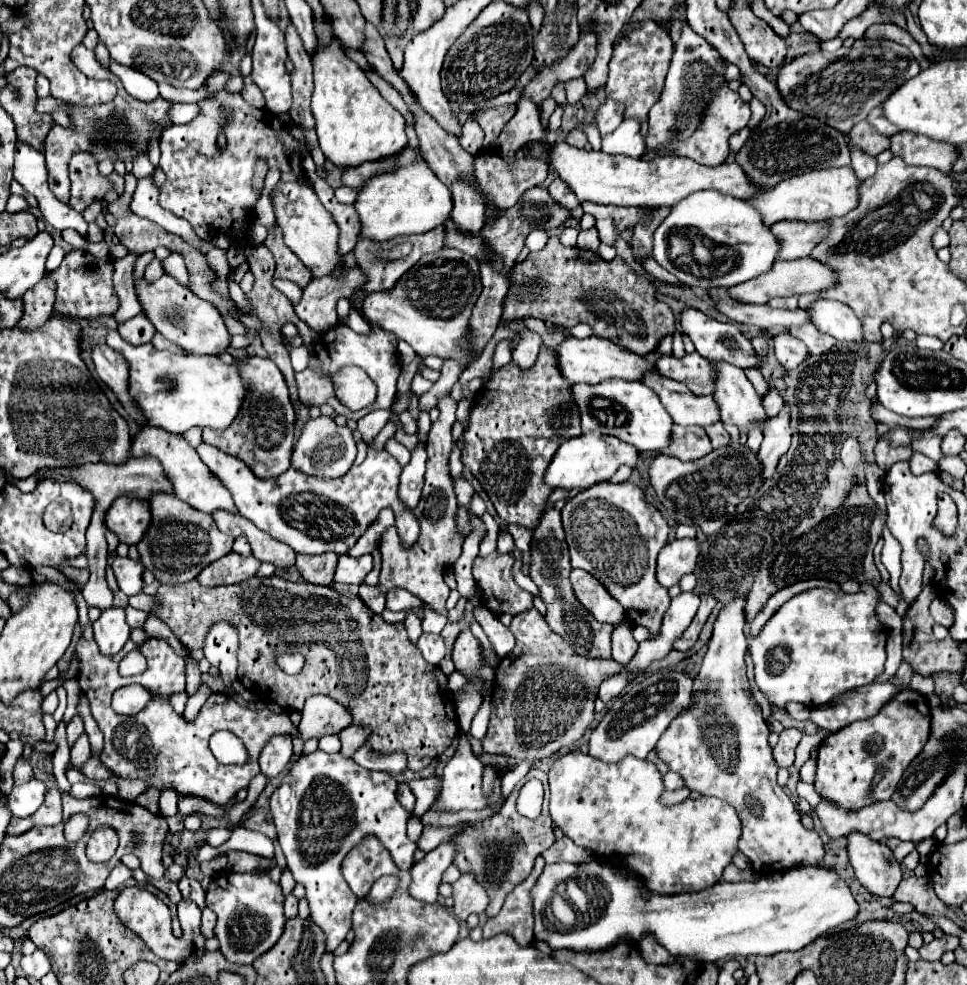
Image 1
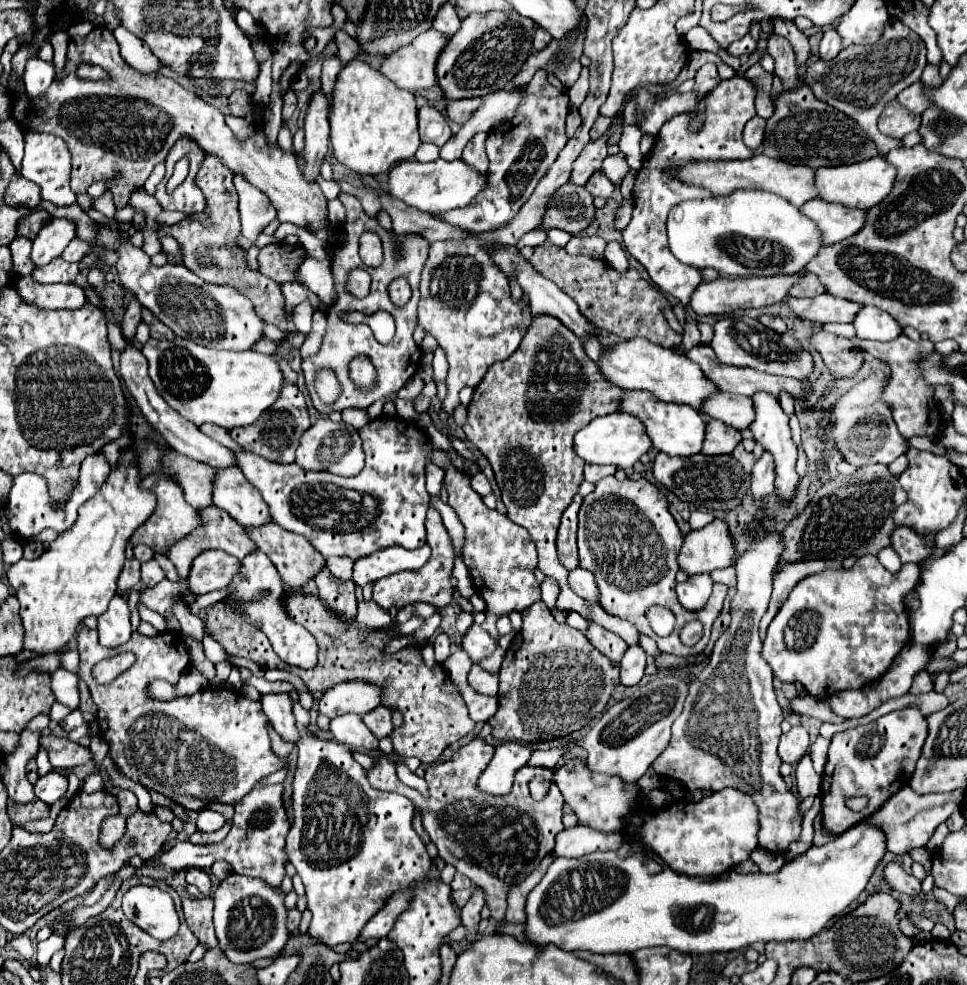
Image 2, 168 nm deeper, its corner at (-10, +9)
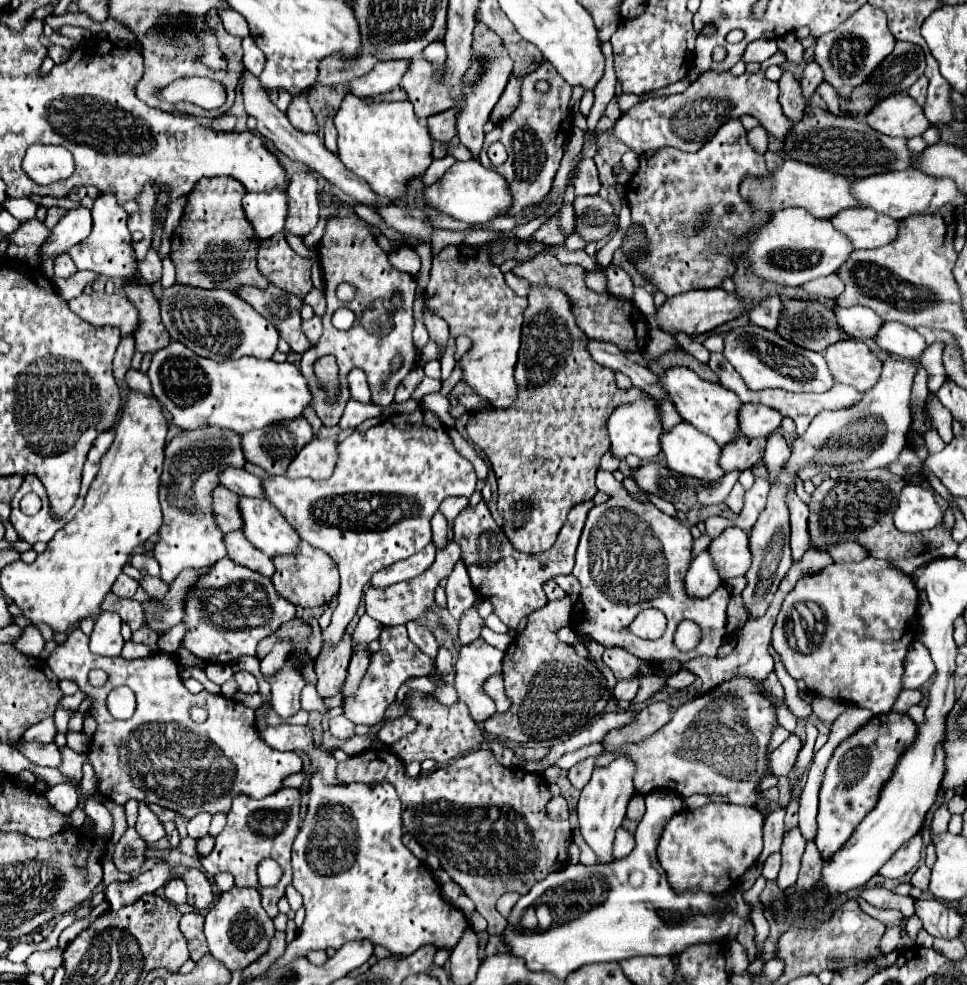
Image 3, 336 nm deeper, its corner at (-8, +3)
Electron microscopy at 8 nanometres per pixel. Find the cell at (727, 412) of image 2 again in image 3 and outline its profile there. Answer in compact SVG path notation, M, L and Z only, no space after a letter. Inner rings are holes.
M745 404L741 408L741 432L753 438L765 438L769 432L775 432L781 426L781 412L763 404Z

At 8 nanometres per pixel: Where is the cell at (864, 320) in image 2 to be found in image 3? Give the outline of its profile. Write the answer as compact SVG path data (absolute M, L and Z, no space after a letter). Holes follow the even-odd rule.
M885 322L885 326L881 326L875 342L889 354L895 356L903 356L903 358L921 358L921 354L927 348L925 338L899 322Z

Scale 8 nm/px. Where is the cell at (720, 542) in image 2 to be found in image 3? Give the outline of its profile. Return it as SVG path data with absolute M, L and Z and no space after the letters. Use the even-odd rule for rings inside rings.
M737 528L725 530L721 538L715 538L709 546L713 554L713 562L723 580L745 576L751 568L751 552L749 552L749 534Z

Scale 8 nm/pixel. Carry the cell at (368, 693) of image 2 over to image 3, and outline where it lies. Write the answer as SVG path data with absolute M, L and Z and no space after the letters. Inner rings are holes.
M393 626L393 628L383 628L381 636L379 636L381 648L379 652L371 654L371 664L367 668L365 678L359 684L359 690L355 694L355 698L345 698L343 700L343 710L345 716L355 722L355 724L367 724L373 726L377 724L387 706L395 700L399 686L409 680L409 678L421 678L427 676L433 680L433 684L437 686L441 682L441 676L435 672L435 662L433 658L429 658L427 654L423 654L407 636L407 628L405 626Z

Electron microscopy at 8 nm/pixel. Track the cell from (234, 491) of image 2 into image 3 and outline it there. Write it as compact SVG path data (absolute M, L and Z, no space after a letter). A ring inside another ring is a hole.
M241 496L243 532L247 540L269 558L299 552L299 534L277 508L261 498Z

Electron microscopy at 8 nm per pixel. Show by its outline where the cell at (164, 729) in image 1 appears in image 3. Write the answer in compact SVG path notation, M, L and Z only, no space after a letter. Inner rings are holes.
M77 628L51 652L47 664L59 680L77 682L79 688L95 700L91 710L99 724L88 756L82 758L63 746L57 770L69 778L71 784L79 784L83 778L83 763L88 760L95 770L99 792L121 806L133 798L145 804L159 804L189 820L201 812L211 816L219 812L227 814L233 794L243 792L251 798L265 798L281 790L283 780L303 768L303 760L295 752L277 752L257 738L253 708L225 698L223 694L191 694L183 686L177 660L165 652L139 660L123 660L121 656L103 658L89 650L89 636ZM95 668L109 674L105 686L95 688L89 684L89 672ZM117 686L129 686L137 696L137 710L129 720L113 718L105 706L109 690ZM193 704L203 704L209 712L205 724L195 724L189 718Z

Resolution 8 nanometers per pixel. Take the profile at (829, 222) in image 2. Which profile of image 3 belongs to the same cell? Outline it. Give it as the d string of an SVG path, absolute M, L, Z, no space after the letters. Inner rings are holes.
M871 208L845 210L831 222L837 224L837 230L843 230L855 248L879 248L893 242L899 234L899 220Z

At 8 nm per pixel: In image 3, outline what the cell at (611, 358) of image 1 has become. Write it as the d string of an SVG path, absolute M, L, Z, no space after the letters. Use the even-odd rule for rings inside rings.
M683 368L667 370L665 376L661 376L659 380L665 386L665 392L673 398L673 404L675 404L677 412L683 416L683 420L693 424L703 434L711 436L721 448L727 446L729 442L733 442L741 434L739 410L741 410L743 402L739 400L739 396L735 392L723 388L721 384L705 382L703 378L693 374L693 370L683 370Z

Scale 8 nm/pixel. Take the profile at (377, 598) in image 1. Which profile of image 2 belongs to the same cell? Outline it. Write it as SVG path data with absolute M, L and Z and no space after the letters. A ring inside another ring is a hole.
M361 600L359 602L359 612L357 612L357 620L361 626L365 628L387 628L393 624L393 618L389 614L389 610L381 610L381 606L377 606L373 600Z

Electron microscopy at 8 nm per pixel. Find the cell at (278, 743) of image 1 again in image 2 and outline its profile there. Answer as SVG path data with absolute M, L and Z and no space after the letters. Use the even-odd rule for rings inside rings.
M265 694L261 698L263 712L267 714L273 730L285 740L285 742L297 742L299 730L295 726L295 716L291 712L291 698L289 694Z

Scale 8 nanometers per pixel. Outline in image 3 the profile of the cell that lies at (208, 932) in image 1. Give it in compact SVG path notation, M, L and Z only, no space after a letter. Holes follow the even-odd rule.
M197 912L183 914L181 916L181 932L187 940L189 954L195 962L209 952L207 950L207 940L205 940L205 934L203 934L203 916L201 914L197 914Z

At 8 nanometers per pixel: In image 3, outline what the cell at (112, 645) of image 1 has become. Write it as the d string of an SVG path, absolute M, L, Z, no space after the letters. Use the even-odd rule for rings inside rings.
M101 612L91 632L91 652L99 656L119 656L121 648L121 616L117 612Z

